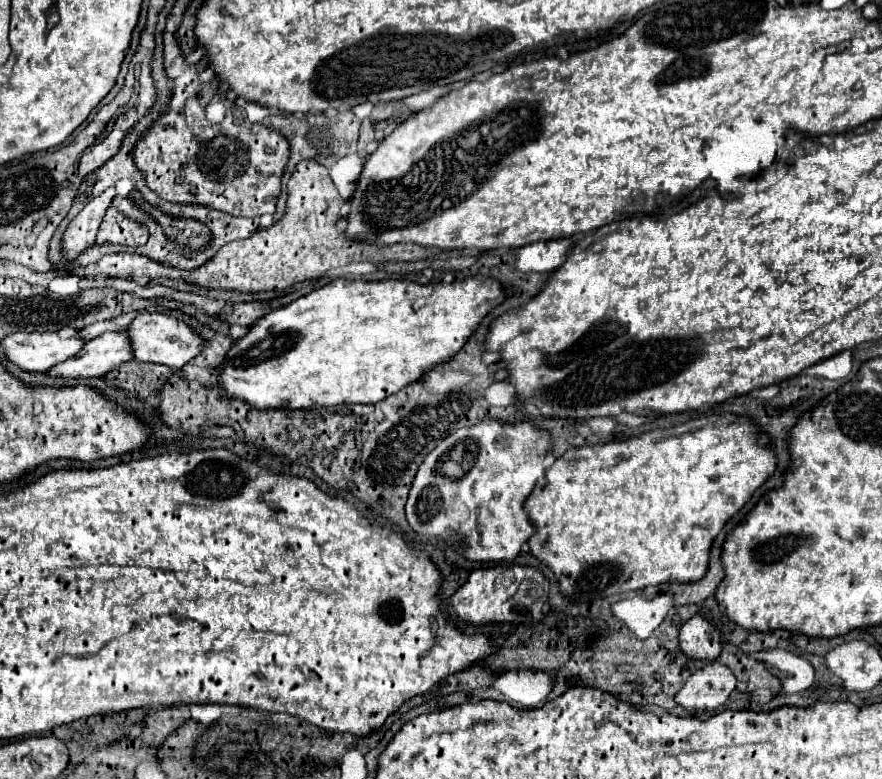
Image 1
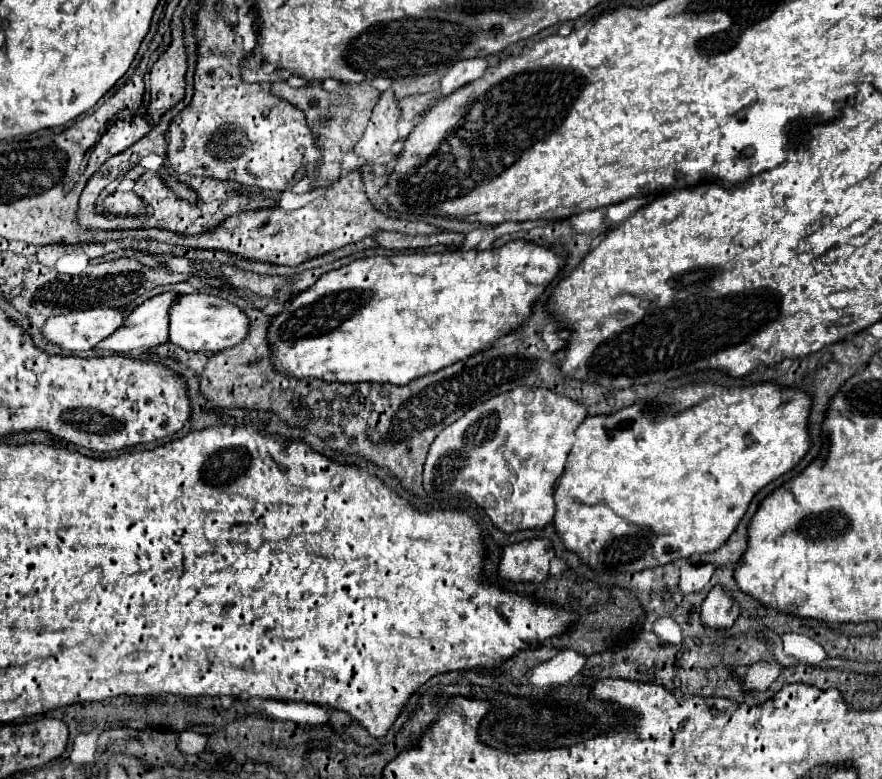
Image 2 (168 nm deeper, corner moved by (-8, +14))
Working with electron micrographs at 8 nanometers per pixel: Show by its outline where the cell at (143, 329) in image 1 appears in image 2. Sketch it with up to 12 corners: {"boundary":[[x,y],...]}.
{"boundary":[[212,294],[180,296],[170,342],[220,352],[248,336],[250,318]]}

